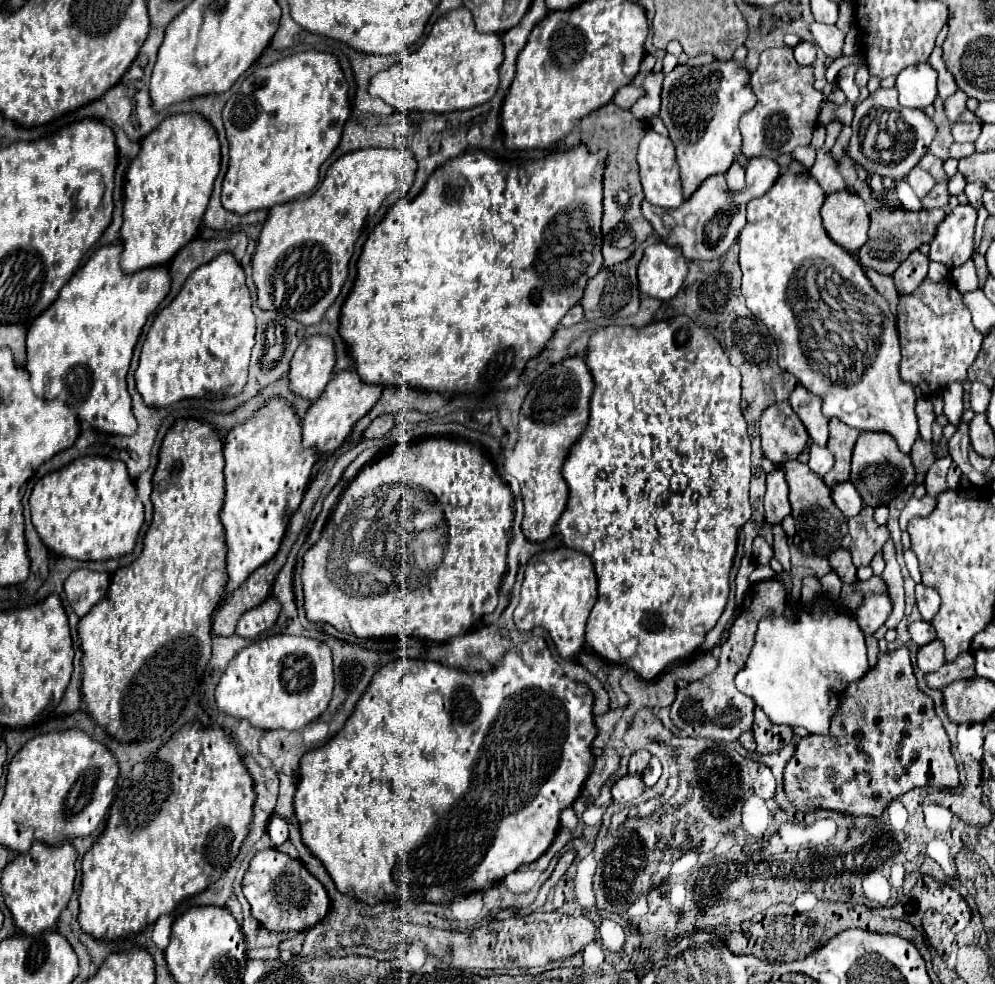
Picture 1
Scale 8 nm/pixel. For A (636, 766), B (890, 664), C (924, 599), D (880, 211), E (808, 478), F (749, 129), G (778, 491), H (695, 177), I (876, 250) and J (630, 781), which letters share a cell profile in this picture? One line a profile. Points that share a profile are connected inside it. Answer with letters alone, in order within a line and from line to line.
A
B
C
D I
E
F
G
H
J

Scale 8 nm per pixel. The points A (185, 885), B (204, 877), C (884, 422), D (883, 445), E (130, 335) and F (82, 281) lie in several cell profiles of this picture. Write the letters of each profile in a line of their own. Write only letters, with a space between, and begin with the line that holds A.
A B
C
D
E F

